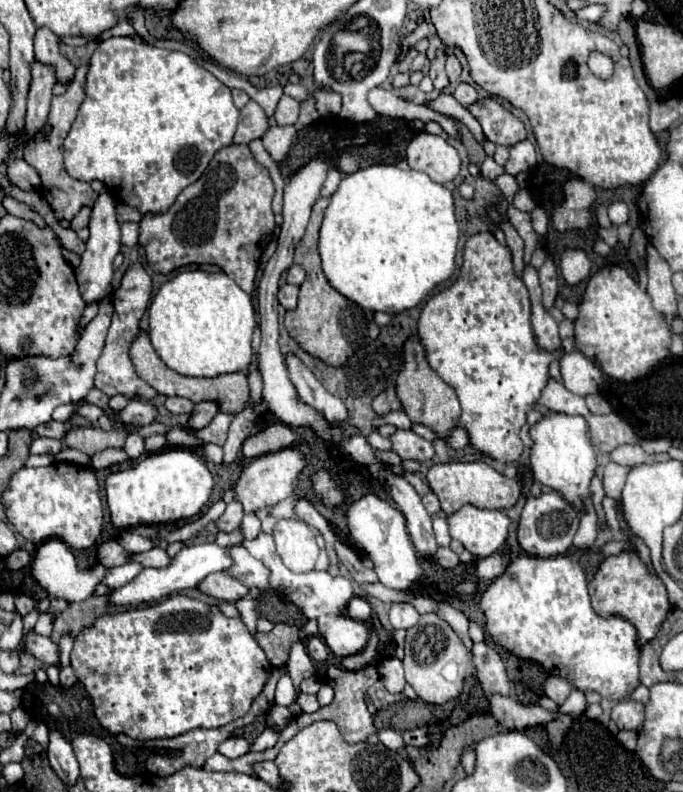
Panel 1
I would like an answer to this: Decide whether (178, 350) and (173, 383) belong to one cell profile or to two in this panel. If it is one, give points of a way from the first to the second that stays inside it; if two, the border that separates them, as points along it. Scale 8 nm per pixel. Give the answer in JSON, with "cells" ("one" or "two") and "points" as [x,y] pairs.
{"cells":"two","points":[[147,332],[152,346],[156,350],[156,354],[160,356],[162,362],[168,368],[184,376],[214,378]]}

